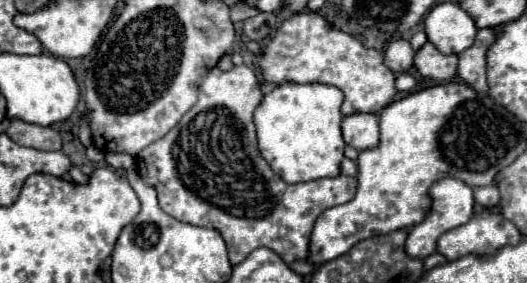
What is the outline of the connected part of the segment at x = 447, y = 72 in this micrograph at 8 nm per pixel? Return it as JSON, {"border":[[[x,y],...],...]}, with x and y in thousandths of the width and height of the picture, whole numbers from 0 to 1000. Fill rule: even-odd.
{"border":[[[808,152],[786,208],[789,244],[797,265],[816,272],[824,286],[854,286],[865,265],[869,244],[869,201],[865,194],[839,194],[820,152]]]}

